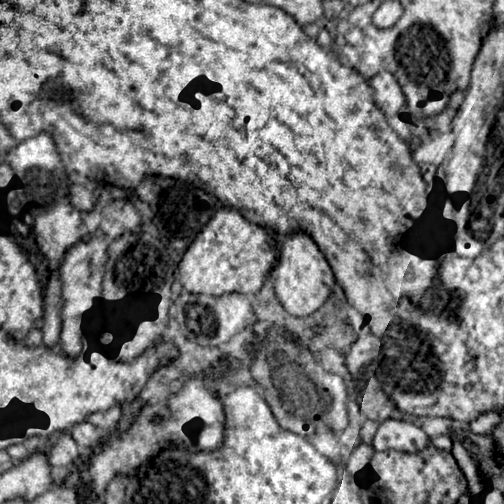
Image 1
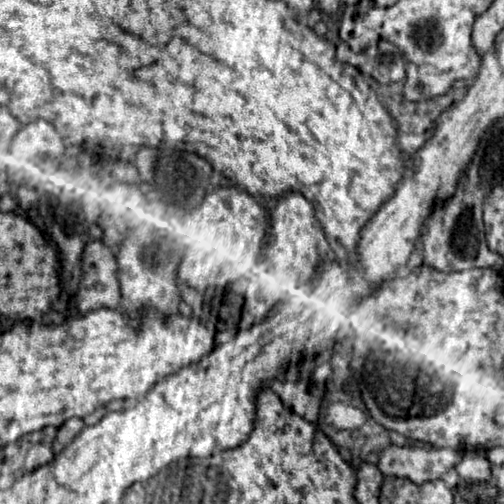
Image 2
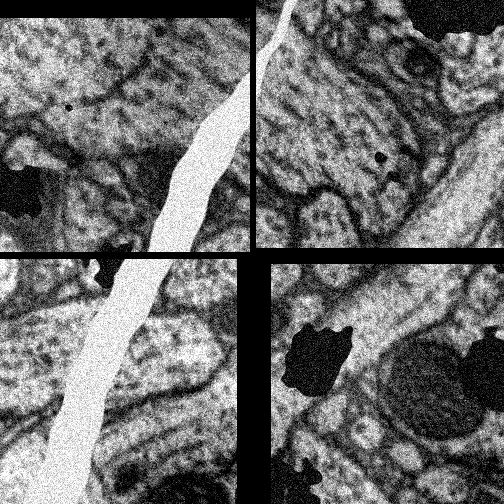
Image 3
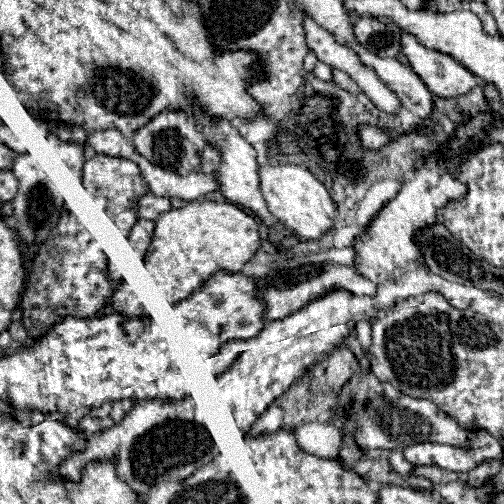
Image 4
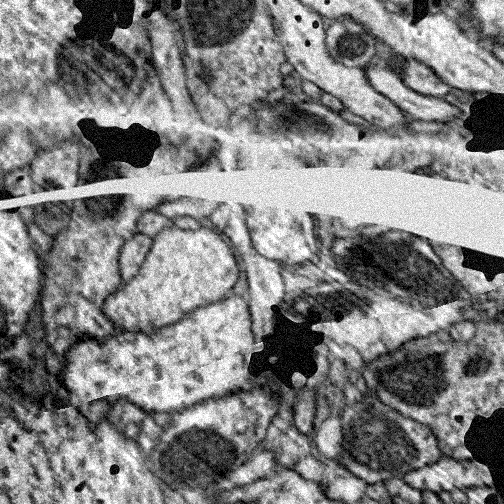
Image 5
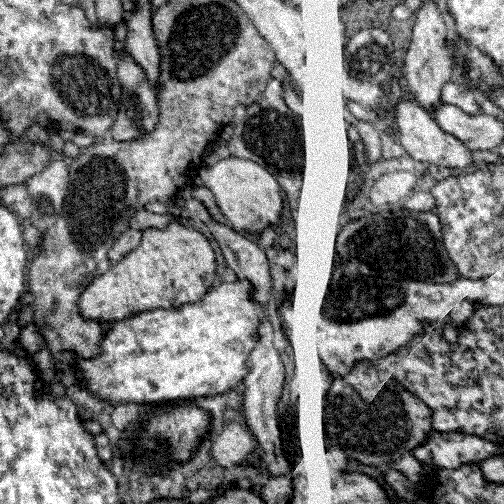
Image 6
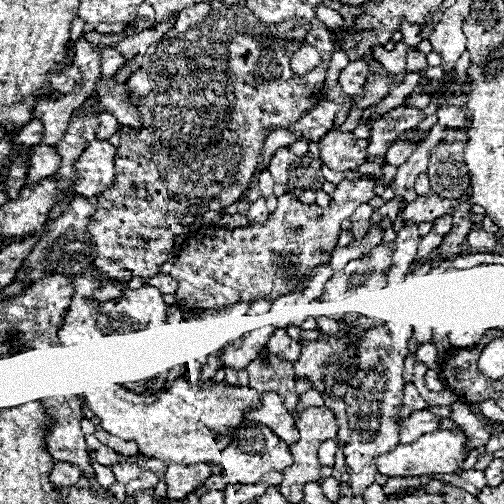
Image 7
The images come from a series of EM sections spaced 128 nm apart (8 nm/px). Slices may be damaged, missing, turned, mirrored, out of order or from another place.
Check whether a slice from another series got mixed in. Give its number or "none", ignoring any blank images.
7

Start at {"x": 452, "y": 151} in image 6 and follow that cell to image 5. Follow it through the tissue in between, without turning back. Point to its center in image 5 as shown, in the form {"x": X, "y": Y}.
{"x": 302, "y": 35}

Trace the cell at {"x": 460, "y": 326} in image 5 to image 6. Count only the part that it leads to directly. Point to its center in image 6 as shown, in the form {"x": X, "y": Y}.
{"x": 460, "y": 311}

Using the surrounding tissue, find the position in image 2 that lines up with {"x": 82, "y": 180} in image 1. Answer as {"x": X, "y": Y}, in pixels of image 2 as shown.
{"x": 81, "y": 159}

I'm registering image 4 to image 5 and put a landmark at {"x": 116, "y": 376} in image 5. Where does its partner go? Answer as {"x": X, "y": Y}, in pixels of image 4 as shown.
{"x": 103, "y": 361}

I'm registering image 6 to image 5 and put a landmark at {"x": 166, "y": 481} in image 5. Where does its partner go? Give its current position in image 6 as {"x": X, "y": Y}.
{"x": 114, "y": 479}

